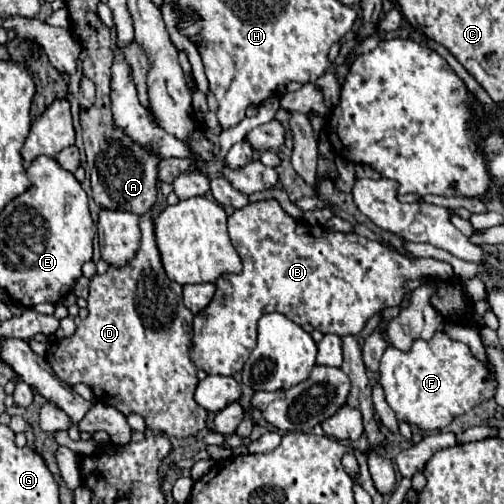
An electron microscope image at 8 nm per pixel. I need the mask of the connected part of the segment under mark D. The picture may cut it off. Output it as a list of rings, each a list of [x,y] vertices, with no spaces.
[[[145,215],[141,217],[141,247],[135,255],[133,261],[129,261],[125,267],[117,269],[117,267],[109,267],[105,275],[99,275],[99,277],[93,277],[91,279],[91,287],[89,287],[89,297],[87,297],[87,309],[89,309],[89,315],[87,319],[75,319],[75,333],[67,339],[59,339],[59,341],[53,341],[47,349],[47,361],[49,365],[53,367],[55,375],[61,377],[61,381],[69,383],[69,385],[75,385],[75,383],[83,383],[87,385],[93,395],[95,395],[95,401],[97,403],[103,403],[103,405],[113,405],[115,409],[119,409],[123,415],[129,415],[129,413],[137,413],[145,419],[145,425],[153,431],[159,431],[159,433],[165,433],[167,437],[189,437],[189,435],[195,435],[199,433],[205,425],[207,425],[207,411],[195,403],[193,399],[193,393],[195,393],[195,387],[197,387],[197,367],[195,363],[191,361],[189,357],[189,349],[191,349],[191,339],[193,339],[193,313],[189,313],[189,309],[183,305],[183,297],[181,297],[181,285],[167,279],[165,277],[165,271],[161,269],[161,257],[157,253],[157,243],[153,241],[153,219],[151,215]]]

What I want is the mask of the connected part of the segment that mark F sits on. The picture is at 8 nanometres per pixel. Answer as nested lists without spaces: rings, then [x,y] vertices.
[[[437,331],[433,339],[429,341],[415,339],[409,351],[399,351],[393,345],[389,345],[381,357],[379,381],[385,389],[387,403],[395,411],[397,420],[416,425],[421,431],[433,431],[433,429],[447,427],[457,415],[463,415],[471,411],[475,405],[479,405],[481,401],[491,399],[497,389],[495,373],[487,369],[483,361],[475,359],[465,343],[453,341],[445,331]]]

